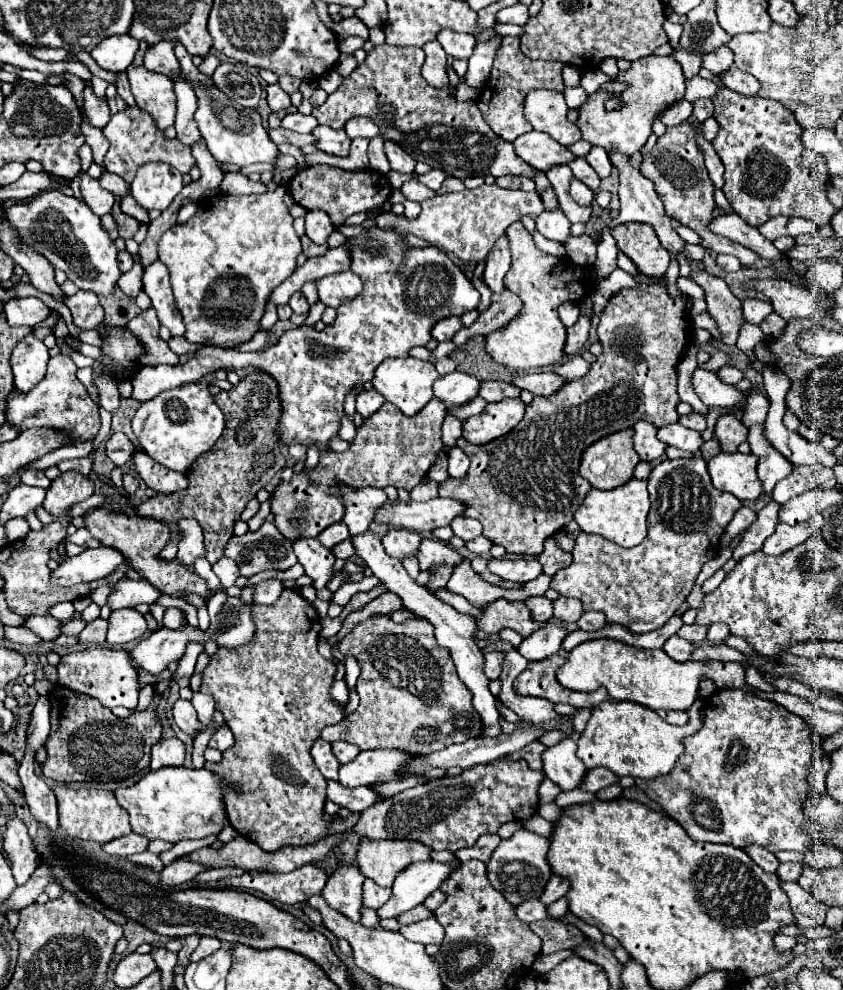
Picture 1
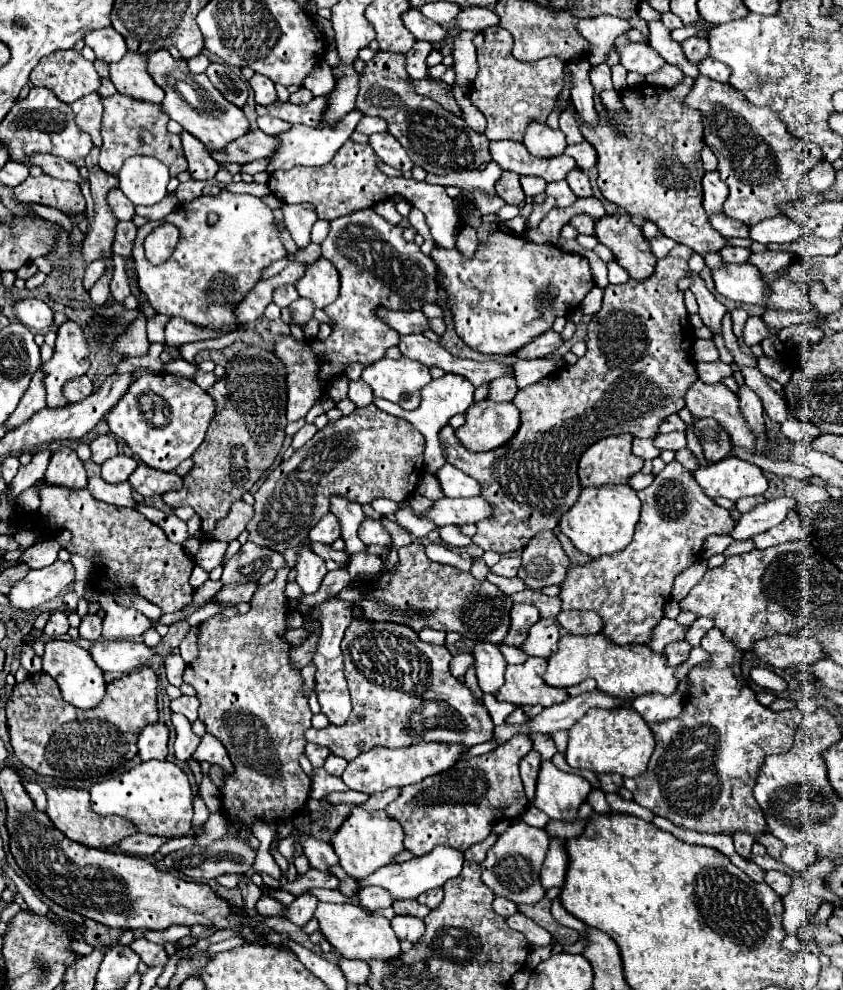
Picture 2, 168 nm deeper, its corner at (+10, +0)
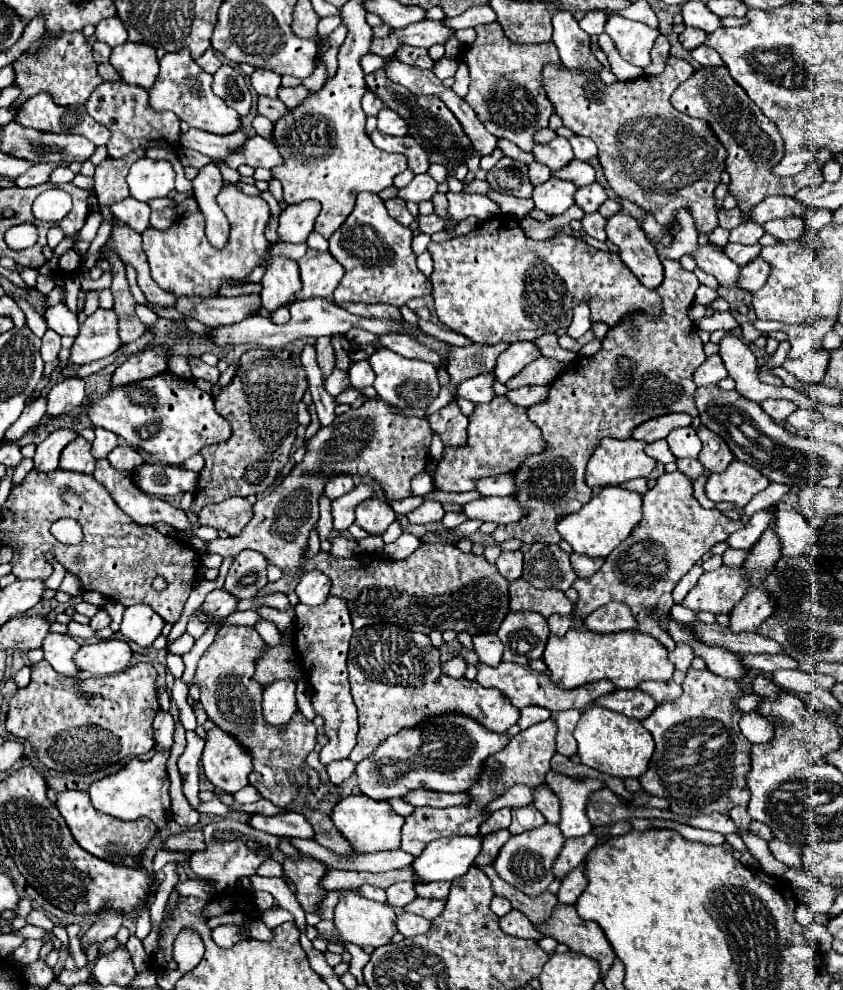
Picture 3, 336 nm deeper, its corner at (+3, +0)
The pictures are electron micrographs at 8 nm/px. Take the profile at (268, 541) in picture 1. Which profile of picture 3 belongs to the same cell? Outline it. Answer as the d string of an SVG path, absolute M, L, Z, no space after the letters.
M244 550L234 558L224 588L230 594L240 596L240 600L252 598L254 592L266 584L266 568L268 560L260 552Z

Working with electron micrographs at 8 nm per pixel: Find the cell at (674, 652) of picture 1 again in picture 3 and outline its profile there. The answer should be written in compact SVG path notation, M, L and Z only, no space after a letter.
M678 642L674 652L670 652L670 662L678 668L678 670L688 670L690 668L690 662L694 658L694 648L684 644L684 642Z

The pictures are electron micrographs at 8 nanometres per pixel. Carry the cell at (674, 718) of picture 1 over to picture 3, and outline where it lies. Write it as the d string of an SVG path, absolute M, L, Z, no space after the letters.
M668 680L668 682L642 682L640 690L646 692L648 696L652 696L658 704L676 702L682 696L682 686L678 686L674 680Z

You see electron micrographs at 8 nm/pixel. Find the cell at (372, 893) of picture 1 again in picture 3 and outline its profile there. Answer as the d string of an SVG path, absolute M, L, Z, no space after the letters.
M396 882L392 886L386 888L386 896L388 896L388 904L394 908L404 908L406 904L410 904L416 898L414 892L414 884L412 882Z

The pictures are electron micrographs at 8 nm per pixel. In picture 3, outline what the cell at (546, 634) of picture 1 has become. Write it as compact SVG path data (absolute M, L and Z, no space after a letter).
M558 614L550 616L548 618L548 628L550 628L552 634L564 636L570 630L570 616L558 616Z

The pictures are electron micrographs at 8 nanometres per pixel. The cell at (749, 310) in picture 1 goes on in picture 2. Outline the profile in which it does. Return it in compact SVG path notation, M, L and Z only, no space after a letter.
M737 308L737 310L731 312L731 318L733 318L733 332L735 332L737 338L741 338L741 334L743 334L743 324L745 324L745 320L747 320L747 312L745 312L743 308Z

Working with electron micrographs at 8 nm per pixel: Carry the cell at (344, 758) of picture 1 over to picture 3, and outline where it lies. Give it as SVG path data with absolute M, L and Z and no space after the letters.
M348 758L346 760L336 760L336 762L326 766L330 782L336 784L336 786L340 786L344 780L348 780L354 774L354 768L356 768L356 764L352 760L348 760Z

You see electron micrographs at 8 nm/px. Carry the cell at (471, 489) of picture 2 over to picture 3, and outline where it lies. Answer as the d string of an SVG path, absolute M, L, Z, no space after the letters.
M508 474L476 480L476 490L482 496L510 496L514 492L514 480Z

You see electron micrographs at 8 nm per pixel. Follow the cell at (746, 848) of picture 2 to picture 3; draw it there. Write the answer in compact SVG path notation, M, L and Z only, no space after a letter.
M732 808L732 810L730 810L730 818L734 820L734 824L736 824L736 828L738 828L740 832L748 832L748 826L750 826L752 818L750 818L750 814L746 812L746 808Z

